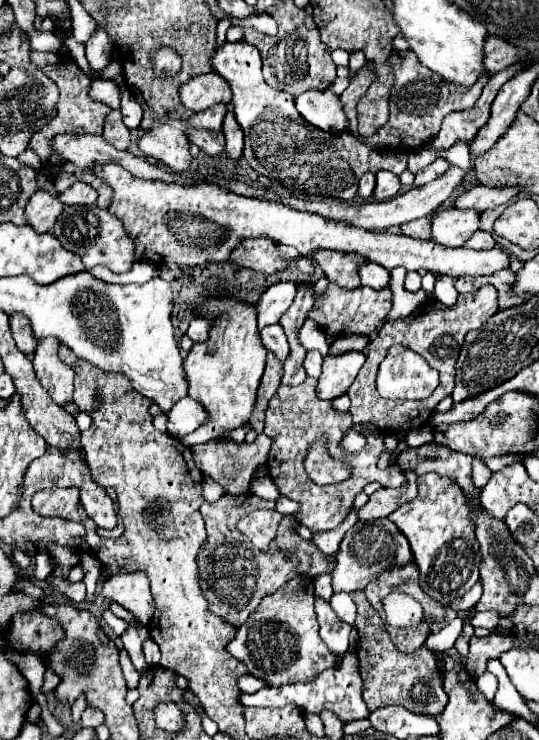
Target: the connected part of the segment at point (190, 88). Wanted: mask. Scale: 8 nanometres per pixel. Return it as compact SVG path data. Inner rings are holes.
M216 72L200 74L180 86L180 100L186 110L200 112L218 102L230 102L232 90Z

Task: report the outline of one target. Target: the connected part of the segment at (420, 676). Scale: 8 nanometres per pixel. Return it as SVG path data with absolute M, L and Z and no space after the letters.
M364 590L360 592L350 592L356 608L358 608L358 618L356 618L356 628L360 634L358 646L356 646L356 654L358 654L358 672L362 676L362 698L368 704L370 712L374 712L376 708L382 706L390 706L390 704L400 704L406 710L412 712L420 712L420 714L442 714L448 696L442 688L442 676L438 672L438 664L436 664L436 656L432 650L428 648L418 648L412 654L402 654L390 634L386 632L386 622L380 618L380 614L372 608L372 604L368 602Z

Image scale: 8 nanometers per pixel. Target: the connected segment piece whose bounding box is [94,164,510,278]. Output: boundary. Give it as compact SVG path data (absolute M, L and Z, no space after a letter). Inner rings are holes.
M104 164L94 170L104 182L114 188L114 202L110 212L124 222L124 228L132 232L136 242L136 256L154 264L182 264L198 266L208 260L224 262L230 252L244 238L268 236L280 244L294 246L302 256L316 250L342 250L358 252L372 262L392 270L404 266L406 270L428 270L446 274L452 278L460 276L488 276L510 266L510 256L500 248L490 250L468 250L468 248L446 248L432 240L404 238L402 234L374 234L356 226L344 226L344 222L326 222L324 218L308 212L296 212L284 204L264 202L256 198L244 198L216 184L176 186L164 182L144 182L132 178L122 166Z

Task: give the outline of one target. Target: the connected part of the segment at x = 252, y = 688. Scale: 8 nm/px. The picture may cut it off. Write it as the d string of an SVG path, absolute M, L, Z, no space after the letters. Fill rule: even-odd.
M244 674L242 678L238 678L238 688L242 690L242 692L248 692L248 694L254 694L254 692L258 692L260 688L264 688L266 684L264 682L260 682L258 678L252 678L250 674Z

